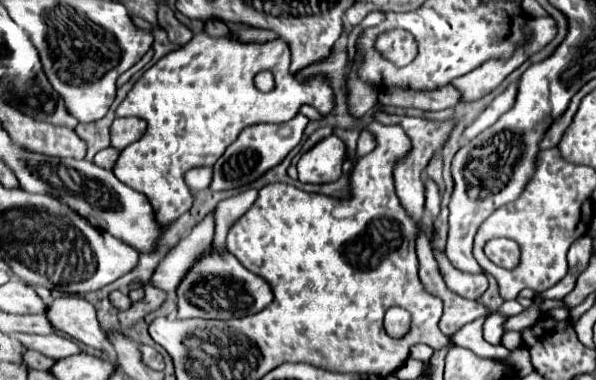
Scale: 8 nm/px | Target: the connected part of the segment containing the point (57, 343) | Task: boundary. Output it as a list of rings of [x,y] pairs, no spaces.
[[[19,333],[17,339],[23,345],[27,345],[31,349],[37,349],[37,351],[41,351],[43,355],[47,355],[47,357],[51,357],[55,361],[81,353],[81,347],[73,339],[61,337],[57,333],[51,333],[51,335],[27,335],[27,333]]]

